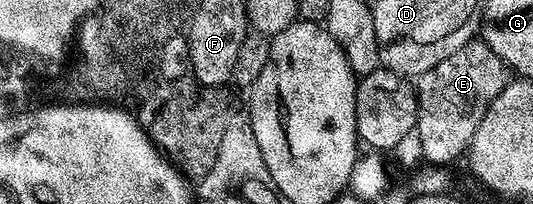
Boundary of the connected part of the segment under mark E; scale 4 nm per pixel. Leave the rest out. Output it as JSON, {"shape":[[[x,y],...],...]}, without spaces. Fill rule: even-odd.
{"shape":[[[473,38],[454,54],[445,58],[432,70],[426,71],[415,81],[416,101],[418,102],[418,114],[416,115],[416,130],[414,140],[420,143],[420,152],[425,156],[427,163],[432,166],[448,166],[451,160],[462,157],[469,151],[472,145],[472,136],[478,130],[486,110],[500,94],[505,85],[506,65],[483,39]]]}

